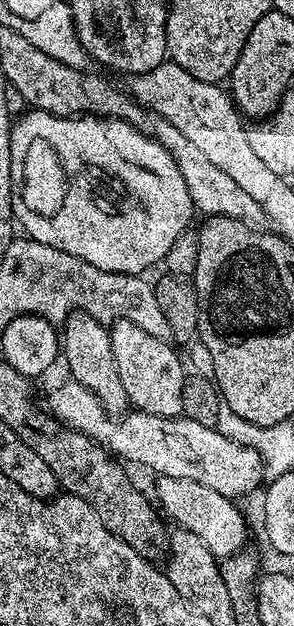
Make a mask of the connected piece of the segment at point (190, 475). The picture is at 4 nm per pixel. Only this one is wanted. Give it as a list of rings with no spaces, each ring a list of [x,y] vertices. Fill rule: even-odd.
[[[68,379],[48,397],[46,409],[51,416],[73,433],[84,433],[91,441],[108,450],[113,458],[121,462],[133,461],[153,469],[161,477],[194,479],[218,495],[241,499],[259,487],[264,477],[264,468],[259,453],[248,445],[231,441],[226,435],[210,425],[194,423],[187,417],[156,417],[153,413],[128,411],[119,419],[109,415],[98,403],[98,399],[86,387]]]

